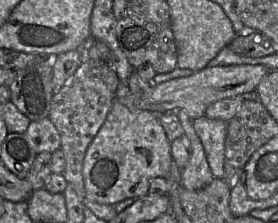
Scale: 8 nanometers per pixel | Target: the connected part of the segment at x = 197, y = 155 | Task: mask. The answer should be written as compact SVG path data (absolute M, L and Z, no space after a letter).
M177 110L176 113L191 145L189 161L181 170L181 185L190 191L200 190L215 178L208 165L202 142L193 128L192 120L184 110Z

